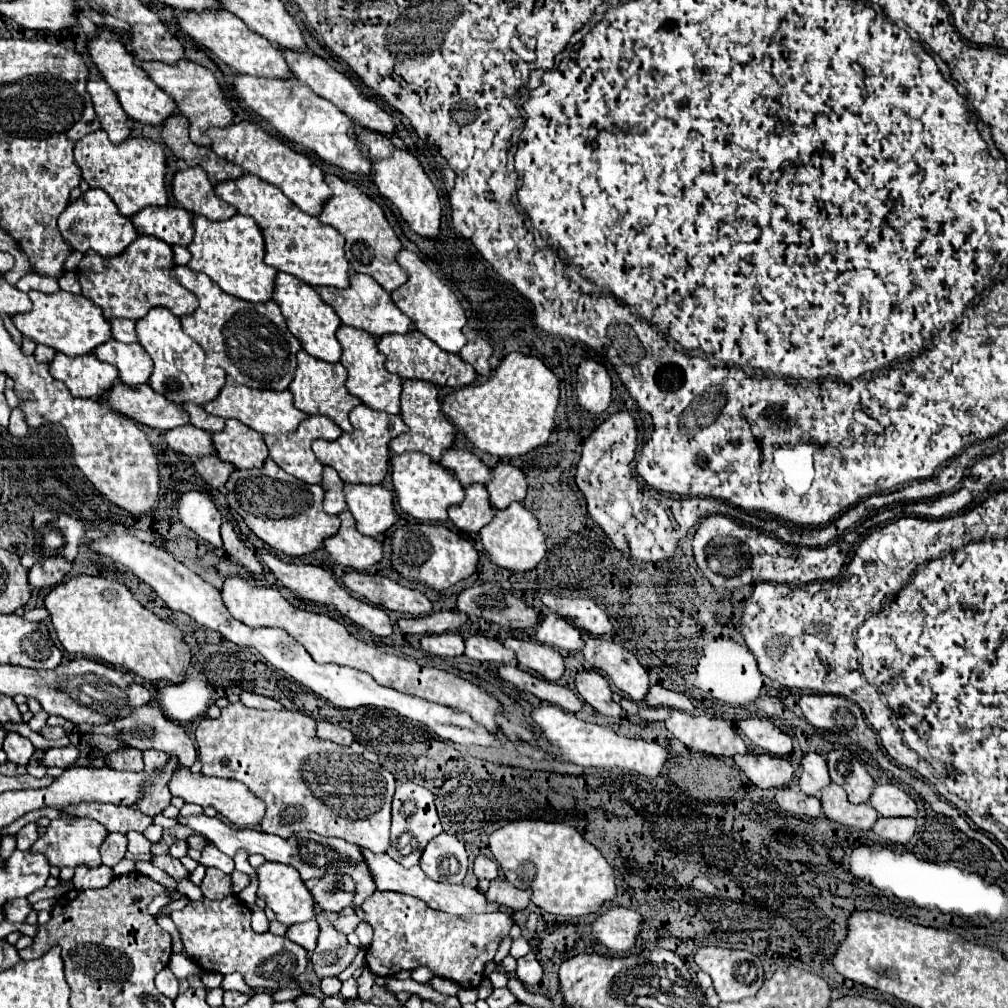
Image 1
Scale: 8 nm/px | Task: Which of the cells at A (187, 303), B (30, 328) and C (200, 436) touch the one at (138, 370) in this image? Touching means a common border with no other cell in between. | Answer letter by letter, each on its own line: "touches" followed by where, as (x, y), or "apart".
A: apart
B: touches (100, 343)
C: apart

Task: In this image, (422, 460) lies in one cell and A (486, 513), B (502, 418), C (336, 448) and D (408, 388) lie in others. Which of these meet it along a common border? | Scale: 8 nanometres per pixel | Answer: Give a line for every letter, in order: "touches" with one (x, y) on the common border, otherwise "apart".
A: touches (456, 503)
B: apart
C: touches (388, 461)
D: touches (415, 451)

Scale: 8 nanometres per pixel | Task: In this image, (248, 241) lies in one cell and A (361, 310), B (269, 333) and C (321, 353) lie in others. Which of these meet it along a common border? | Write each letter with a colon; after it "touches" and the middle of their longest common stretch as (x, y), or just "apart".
A: apart
B: touches (223, 289)
C: touches (274, 285)

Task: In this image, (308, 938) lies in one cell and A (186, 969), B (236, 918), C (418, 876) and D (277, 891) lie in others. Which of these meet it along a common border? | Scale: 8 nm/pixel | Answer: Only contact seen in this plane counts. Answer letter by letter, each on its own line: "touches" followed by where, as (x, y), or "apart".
A: apart
B: touches (297, 944)
C: apart
D: touches (301, 922)

